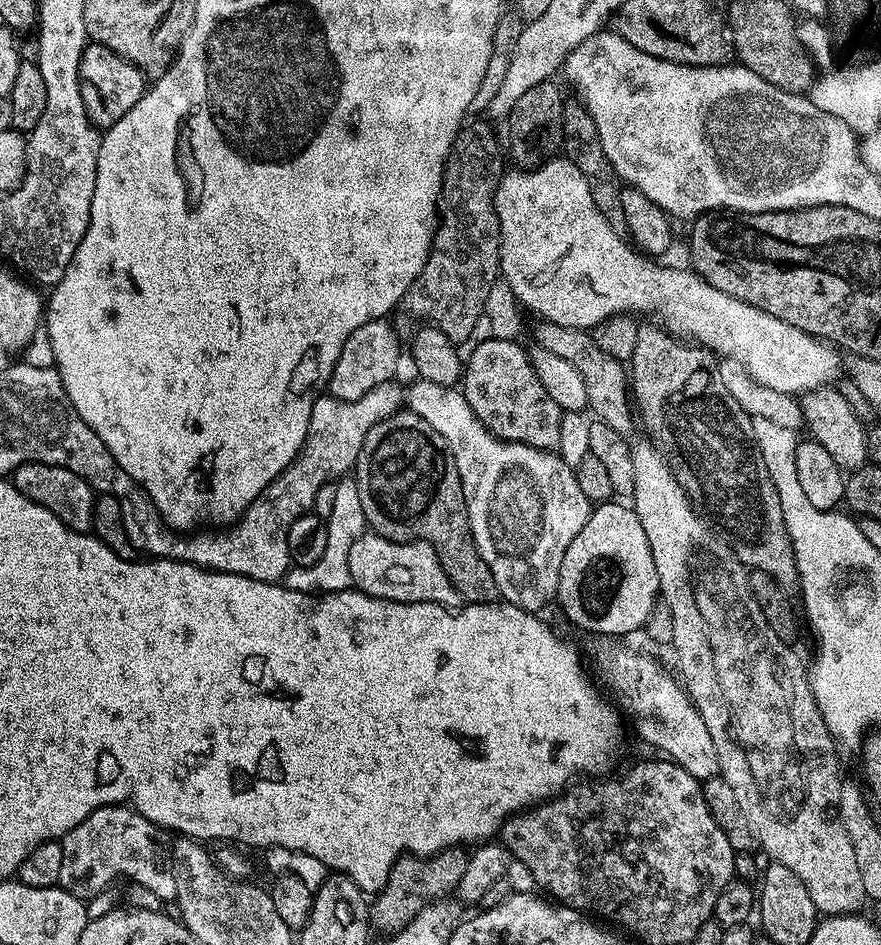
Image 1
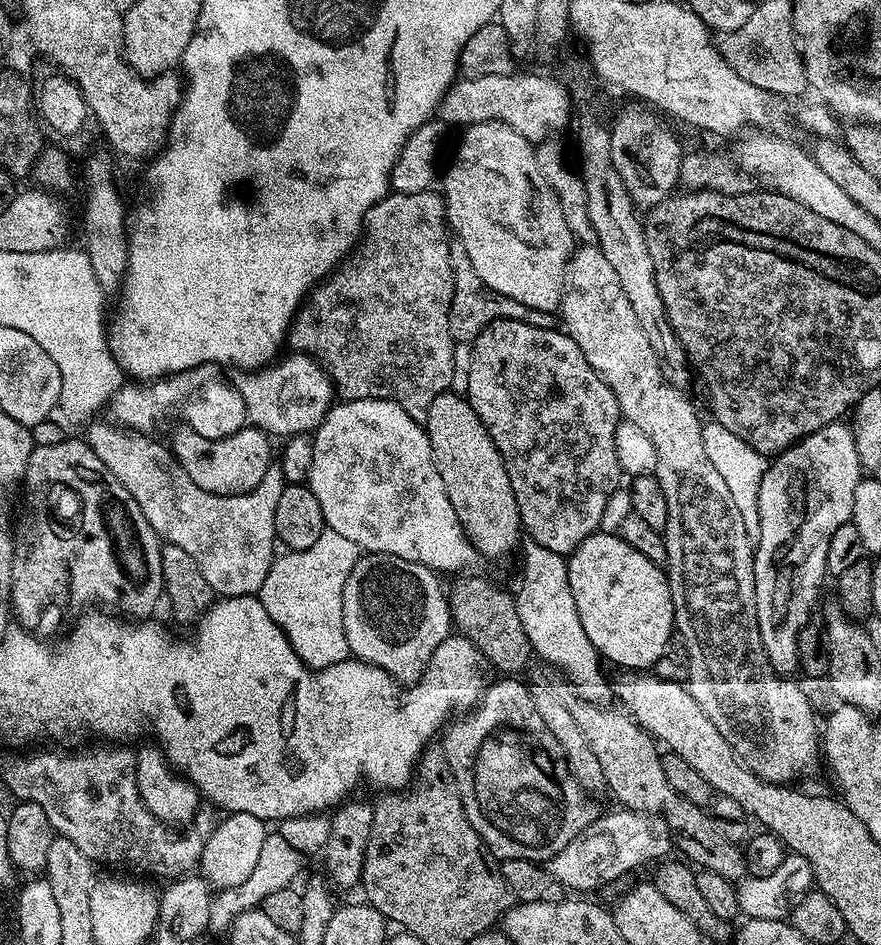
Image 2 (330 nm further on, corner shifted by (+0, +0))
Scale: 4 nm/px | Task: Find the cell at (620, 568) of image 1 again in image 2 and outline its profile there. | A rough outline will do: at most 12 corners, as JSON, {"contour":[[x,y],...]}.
{"contour":[[595,531],[567,557],[586,638],[648,670],[674,634],[665,569]]}

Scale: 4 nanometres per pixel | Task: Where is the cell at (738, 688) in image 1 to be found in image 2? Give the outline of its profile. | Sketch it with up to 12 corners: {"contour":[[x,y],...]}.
{"contour":[[599,246],[563,331],[650,442],[688,693],[758,778],[822,764],[753,537]]}

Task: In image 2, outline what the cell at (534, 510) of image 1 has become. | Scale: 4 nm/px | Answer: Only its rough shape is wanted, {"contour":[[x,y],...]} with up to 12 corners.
{"contour":[[333,403],[308,489],[327,528],[437,574],[478,560],[419,420]]}

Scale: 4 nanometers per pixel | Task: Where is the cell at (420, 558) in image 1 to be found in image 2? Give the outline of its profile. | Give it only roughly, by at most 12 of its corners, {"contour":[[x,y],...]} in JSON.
{"contour":[[361,555],[342,590],[355,659],[411,686],[453,631],[431,568]]}

